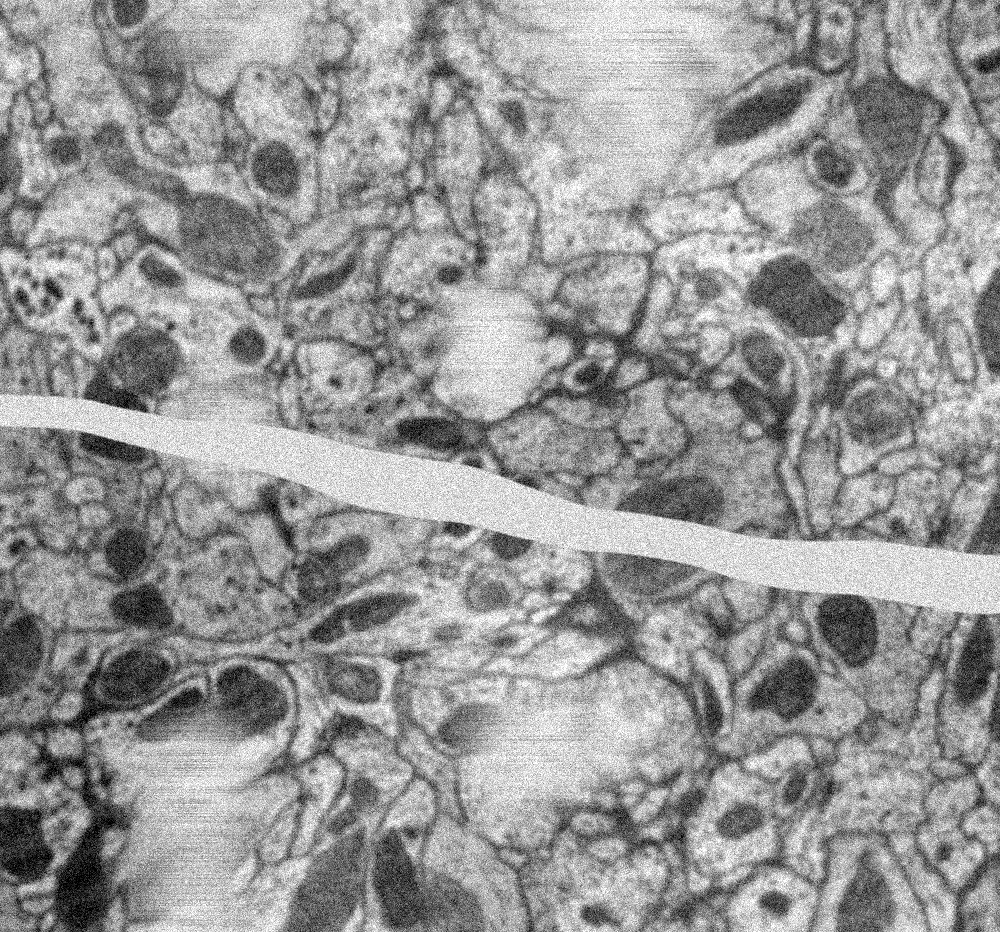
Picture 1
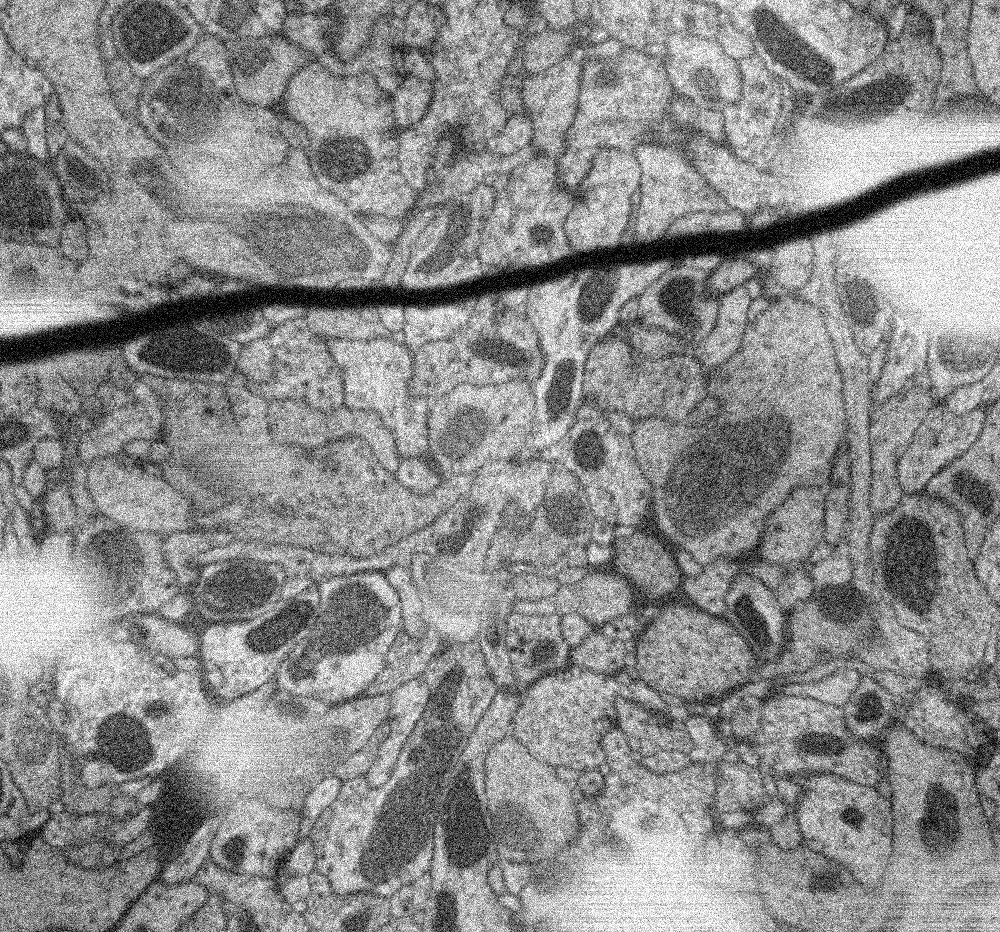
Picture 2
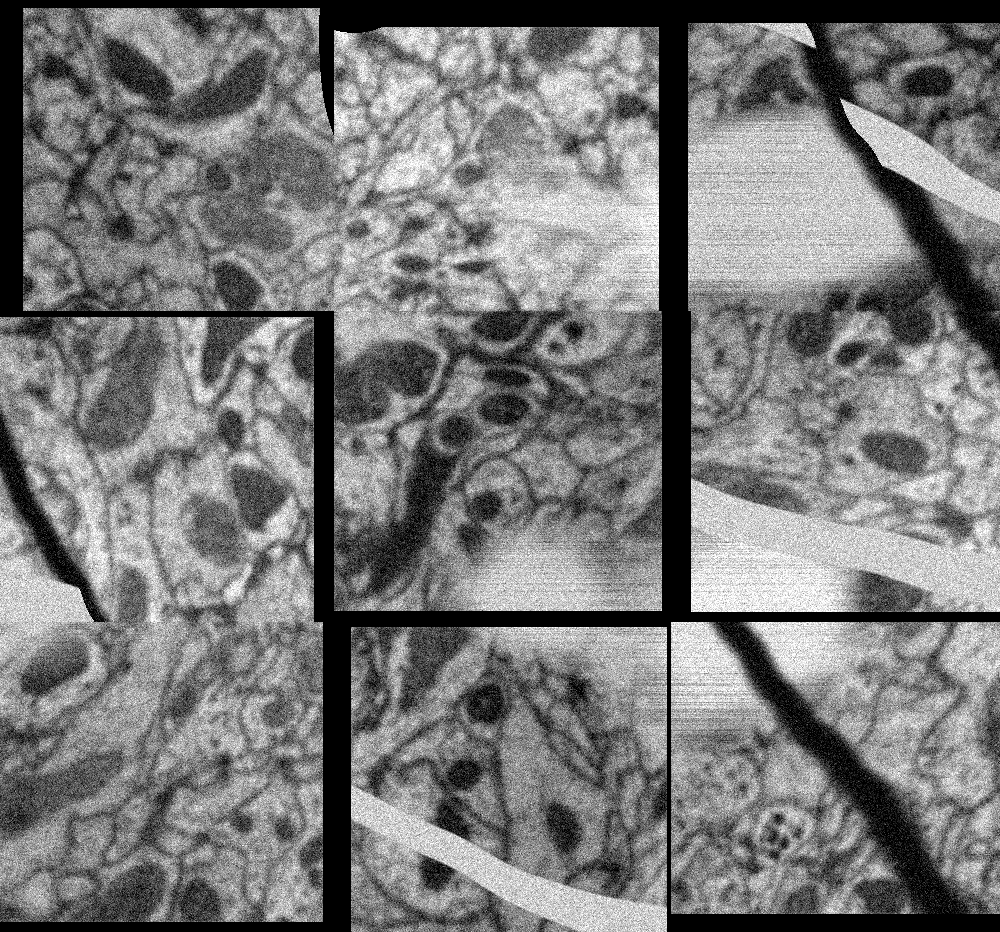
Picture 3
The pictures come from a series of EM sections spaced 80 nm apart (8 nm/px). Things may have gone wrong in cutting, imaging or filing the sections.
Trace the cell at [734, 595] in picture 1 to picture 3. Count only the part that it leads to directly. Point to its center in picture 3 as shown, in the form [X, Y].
[92, 837]

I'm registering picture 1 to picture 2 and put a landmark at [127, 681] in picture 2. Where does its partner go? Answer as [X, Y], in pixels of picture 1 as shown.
[15, 774]

